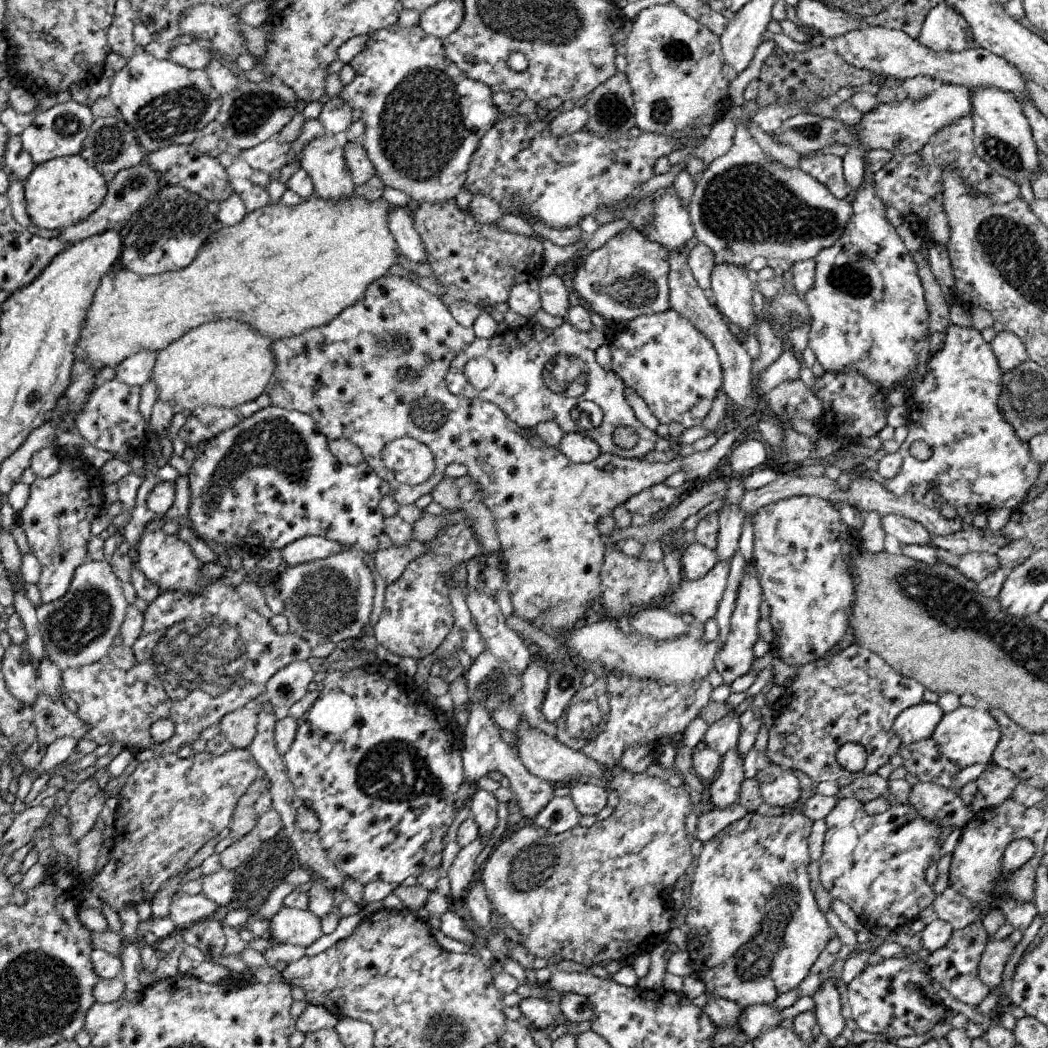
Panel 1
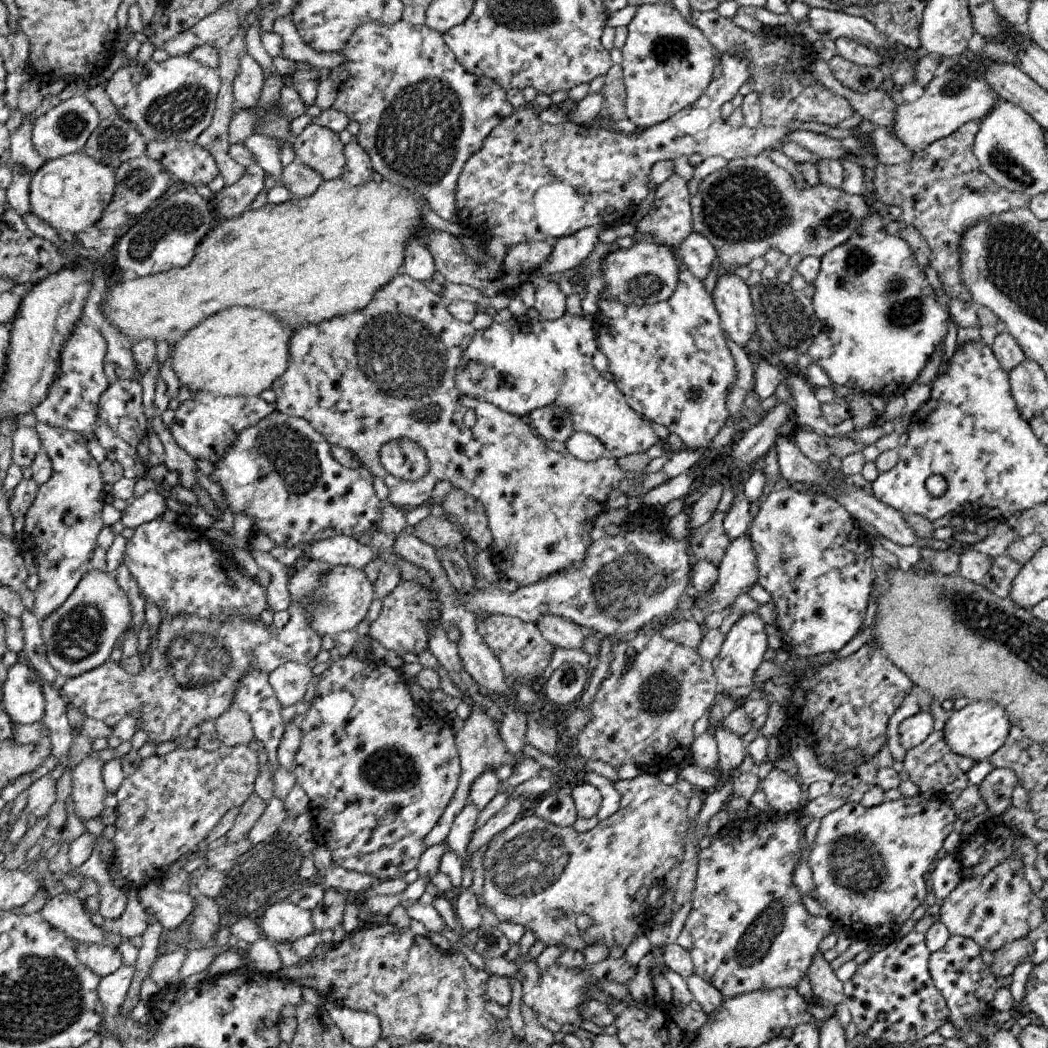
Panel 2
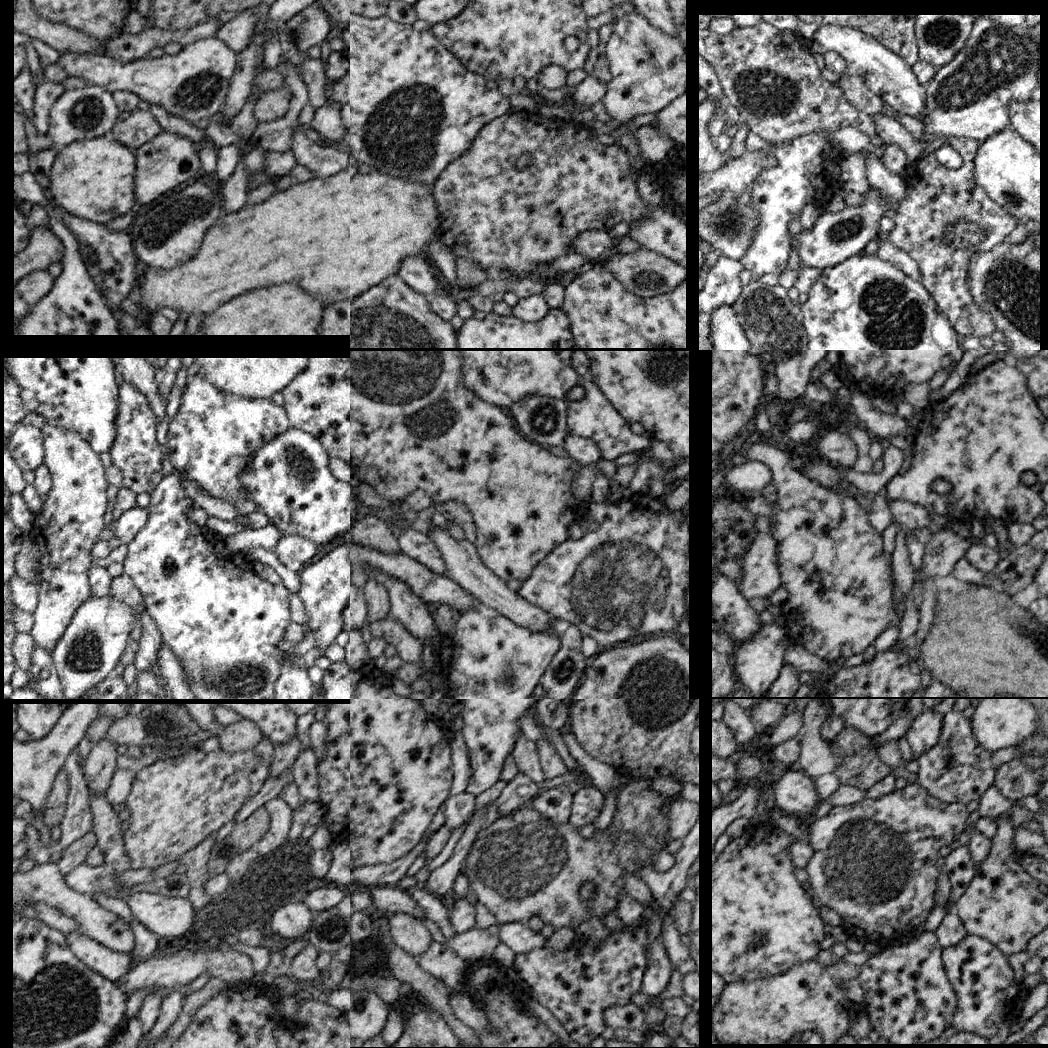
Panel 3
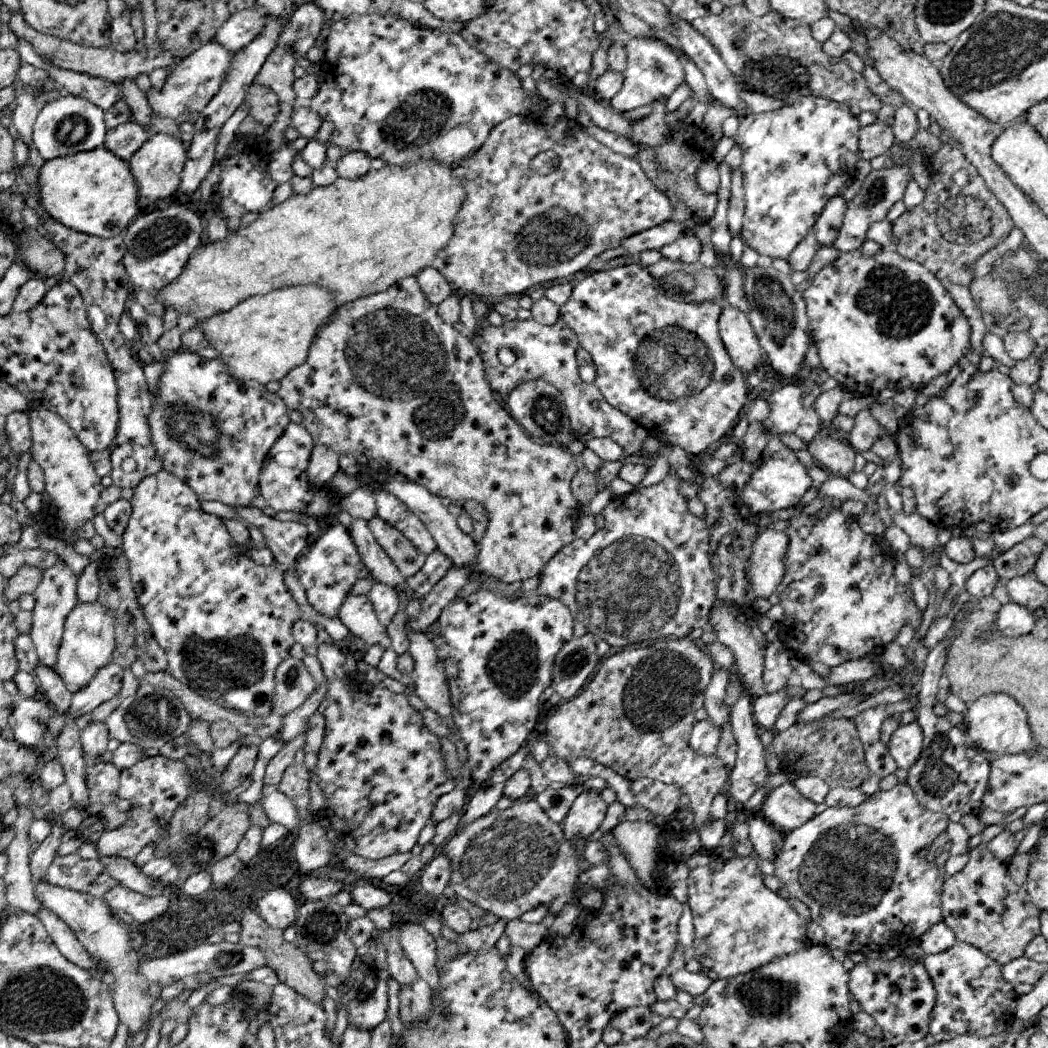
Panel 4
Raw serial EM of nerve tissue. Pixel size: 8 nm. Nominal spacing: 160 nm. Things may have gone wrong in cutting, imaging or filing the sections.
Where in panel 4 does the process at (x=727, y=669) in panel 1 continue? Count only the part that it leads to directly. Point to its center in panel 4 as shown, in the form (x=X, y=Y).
(x=751, y=771)

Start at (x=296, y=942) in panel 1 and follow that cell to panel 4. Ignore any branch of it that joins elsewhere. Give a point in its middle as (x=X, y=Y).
(x=277, y=908)

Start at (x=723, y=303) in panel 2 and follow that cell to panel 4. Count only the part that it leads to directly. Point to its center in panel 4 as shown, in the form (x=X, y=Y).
(x=745, y=353)

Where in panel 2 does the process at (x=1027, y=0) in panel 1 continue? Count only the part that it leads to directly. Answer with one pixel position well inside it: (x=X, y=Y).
(x=1047, y=27)

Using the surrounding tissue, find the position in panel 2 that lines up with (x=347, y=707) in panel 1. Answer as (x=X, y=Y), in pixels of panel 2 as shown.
(x=347, y=707)

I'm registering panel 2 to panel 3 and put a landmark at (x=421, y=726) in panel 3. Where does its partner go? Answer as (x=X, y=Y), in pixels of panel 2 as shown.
(x=421, y=727)

